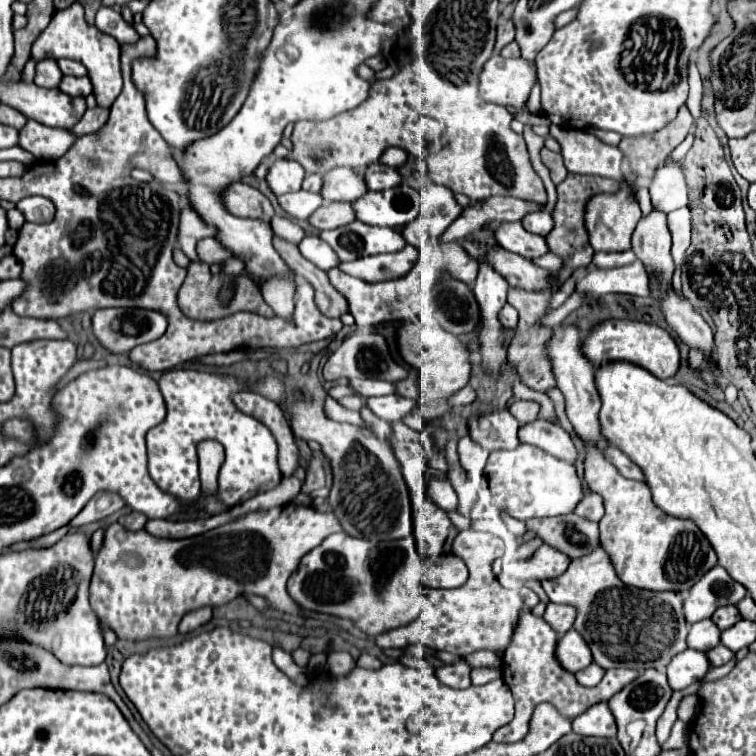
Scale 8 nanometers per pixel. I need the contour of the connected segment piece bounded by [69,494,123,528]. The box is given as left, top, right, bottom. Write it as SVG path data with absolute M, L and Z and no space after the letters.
M95 494L95 498L69 522L69 526L85 526L91 522L97 522L105 516L111 516L113 512L121 510L123 502L119 502L119 498L115 498L115 494Z

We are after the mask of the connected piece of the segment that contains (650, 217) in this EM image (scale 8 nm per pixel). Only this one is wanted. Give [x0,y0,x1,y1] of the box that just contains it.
[633,208,673,286]

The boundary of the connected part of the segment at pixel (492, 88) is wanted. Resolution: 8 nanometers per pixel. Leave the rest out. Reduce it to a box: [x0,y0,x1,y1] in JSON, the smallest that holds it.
[479,54,537,110]

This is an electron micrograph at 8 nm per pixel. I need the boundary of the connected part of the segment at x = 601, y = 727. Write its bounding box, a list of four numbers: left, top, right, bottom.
[573,702,617,738]

